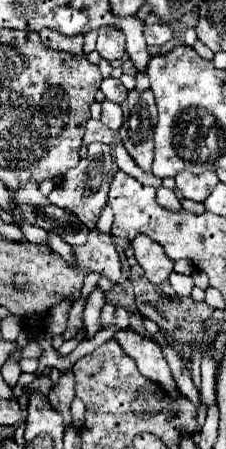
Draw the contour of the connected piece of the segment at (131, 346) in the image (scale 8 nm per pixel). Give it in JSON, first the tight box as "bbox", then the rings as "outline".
{"bbox":[115,329,177,397],"outline":[[[119,329],[115,333],[115,339],[121,349],[125,349],[125,353],[137,363],[141,375],[159,383],[169,395],[177,397],[177,385],[171,377],[171,369],[161,353],[161,347],[153,339],[143,337],[133,329]]]}

